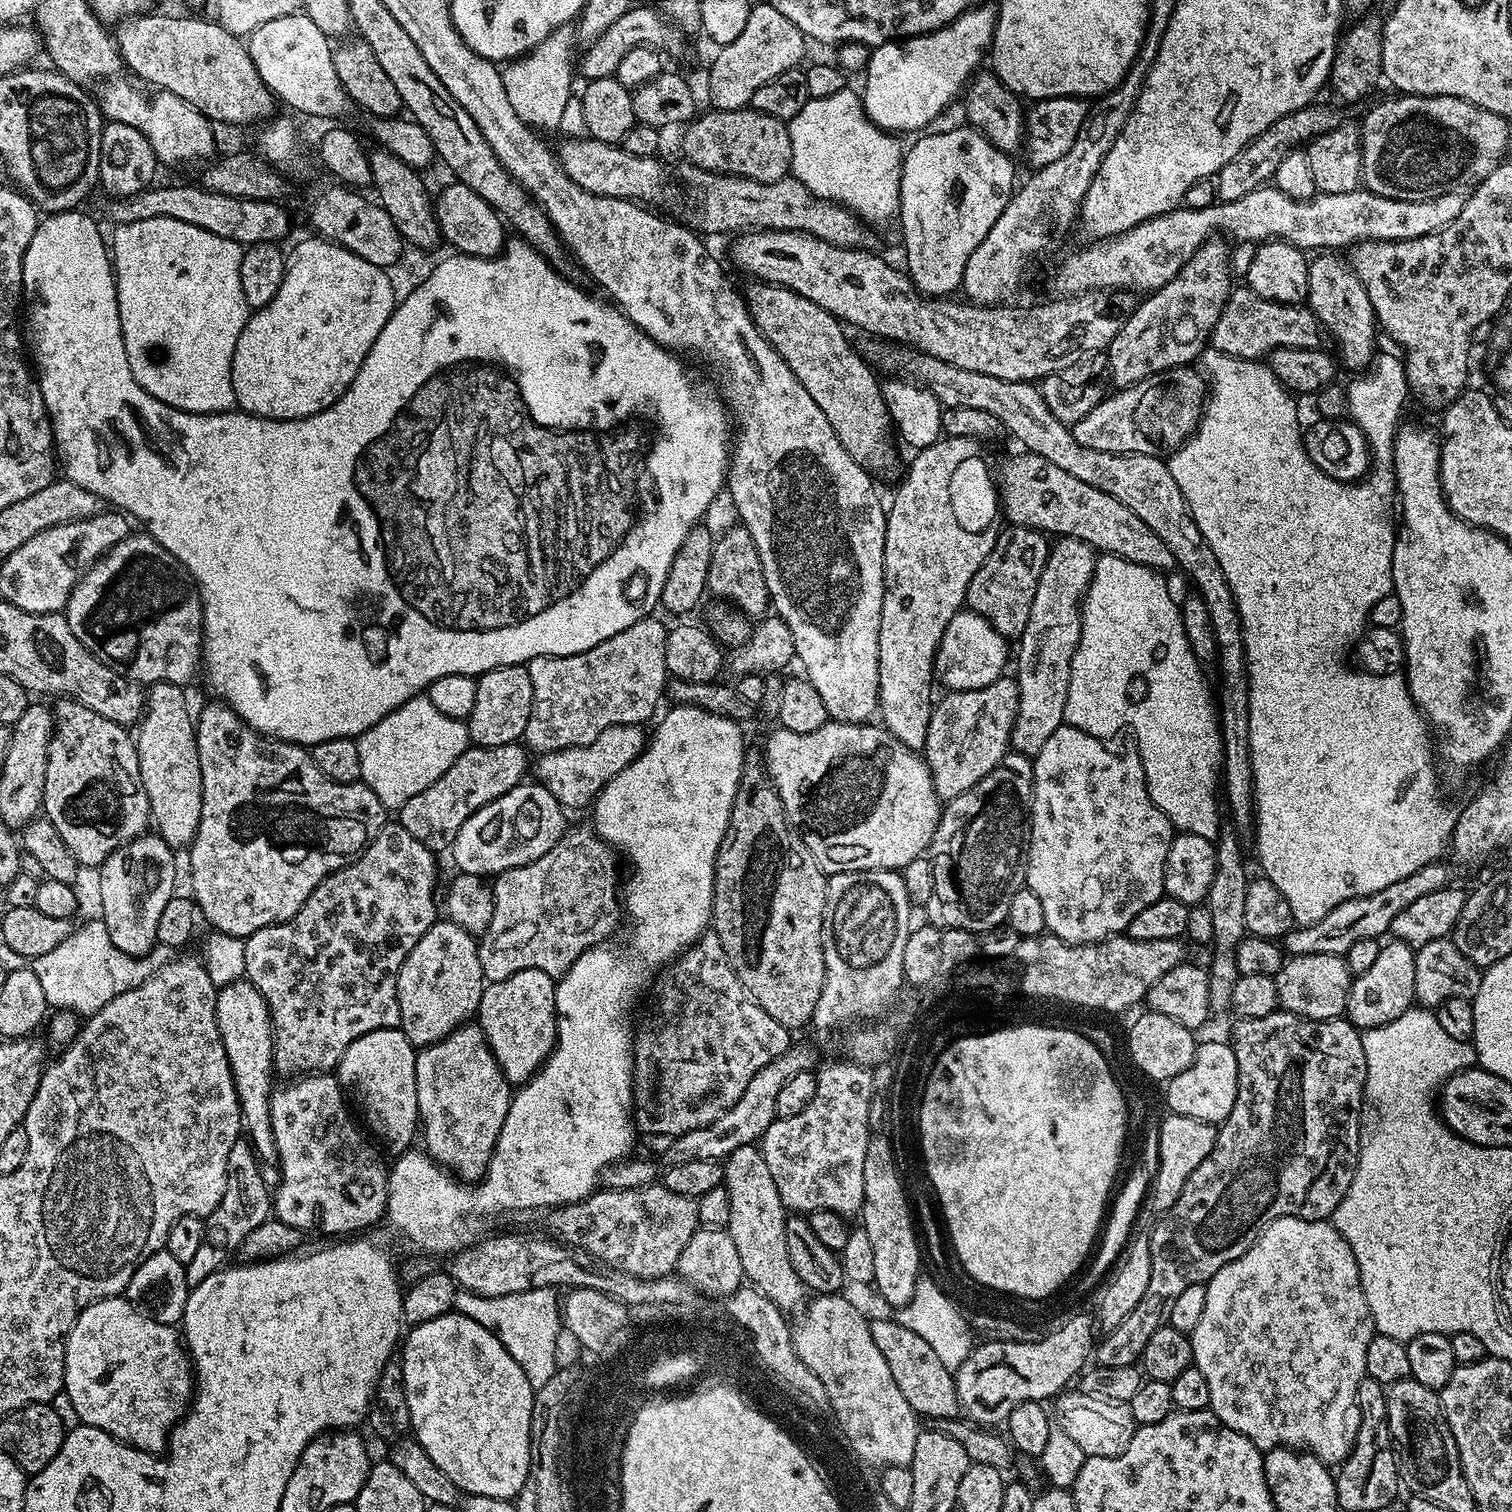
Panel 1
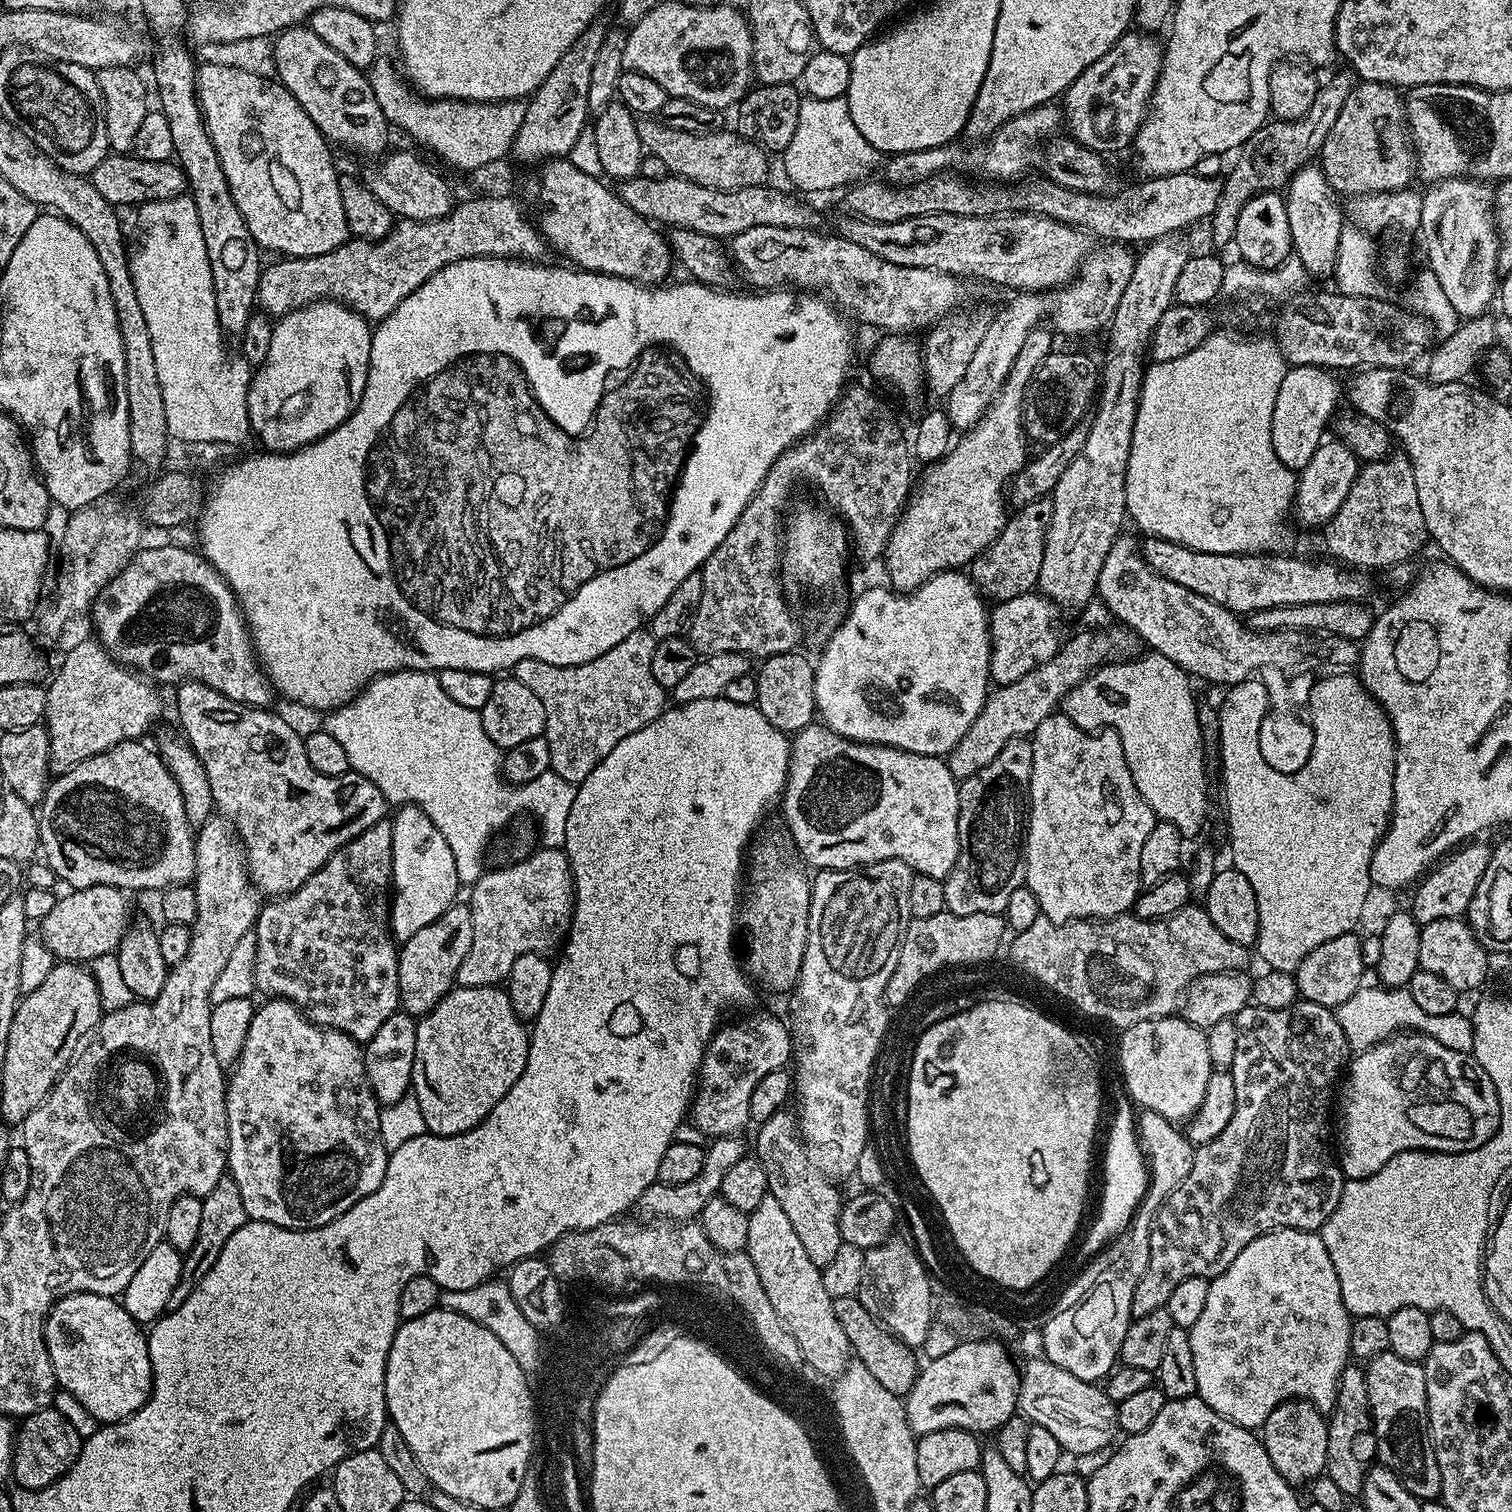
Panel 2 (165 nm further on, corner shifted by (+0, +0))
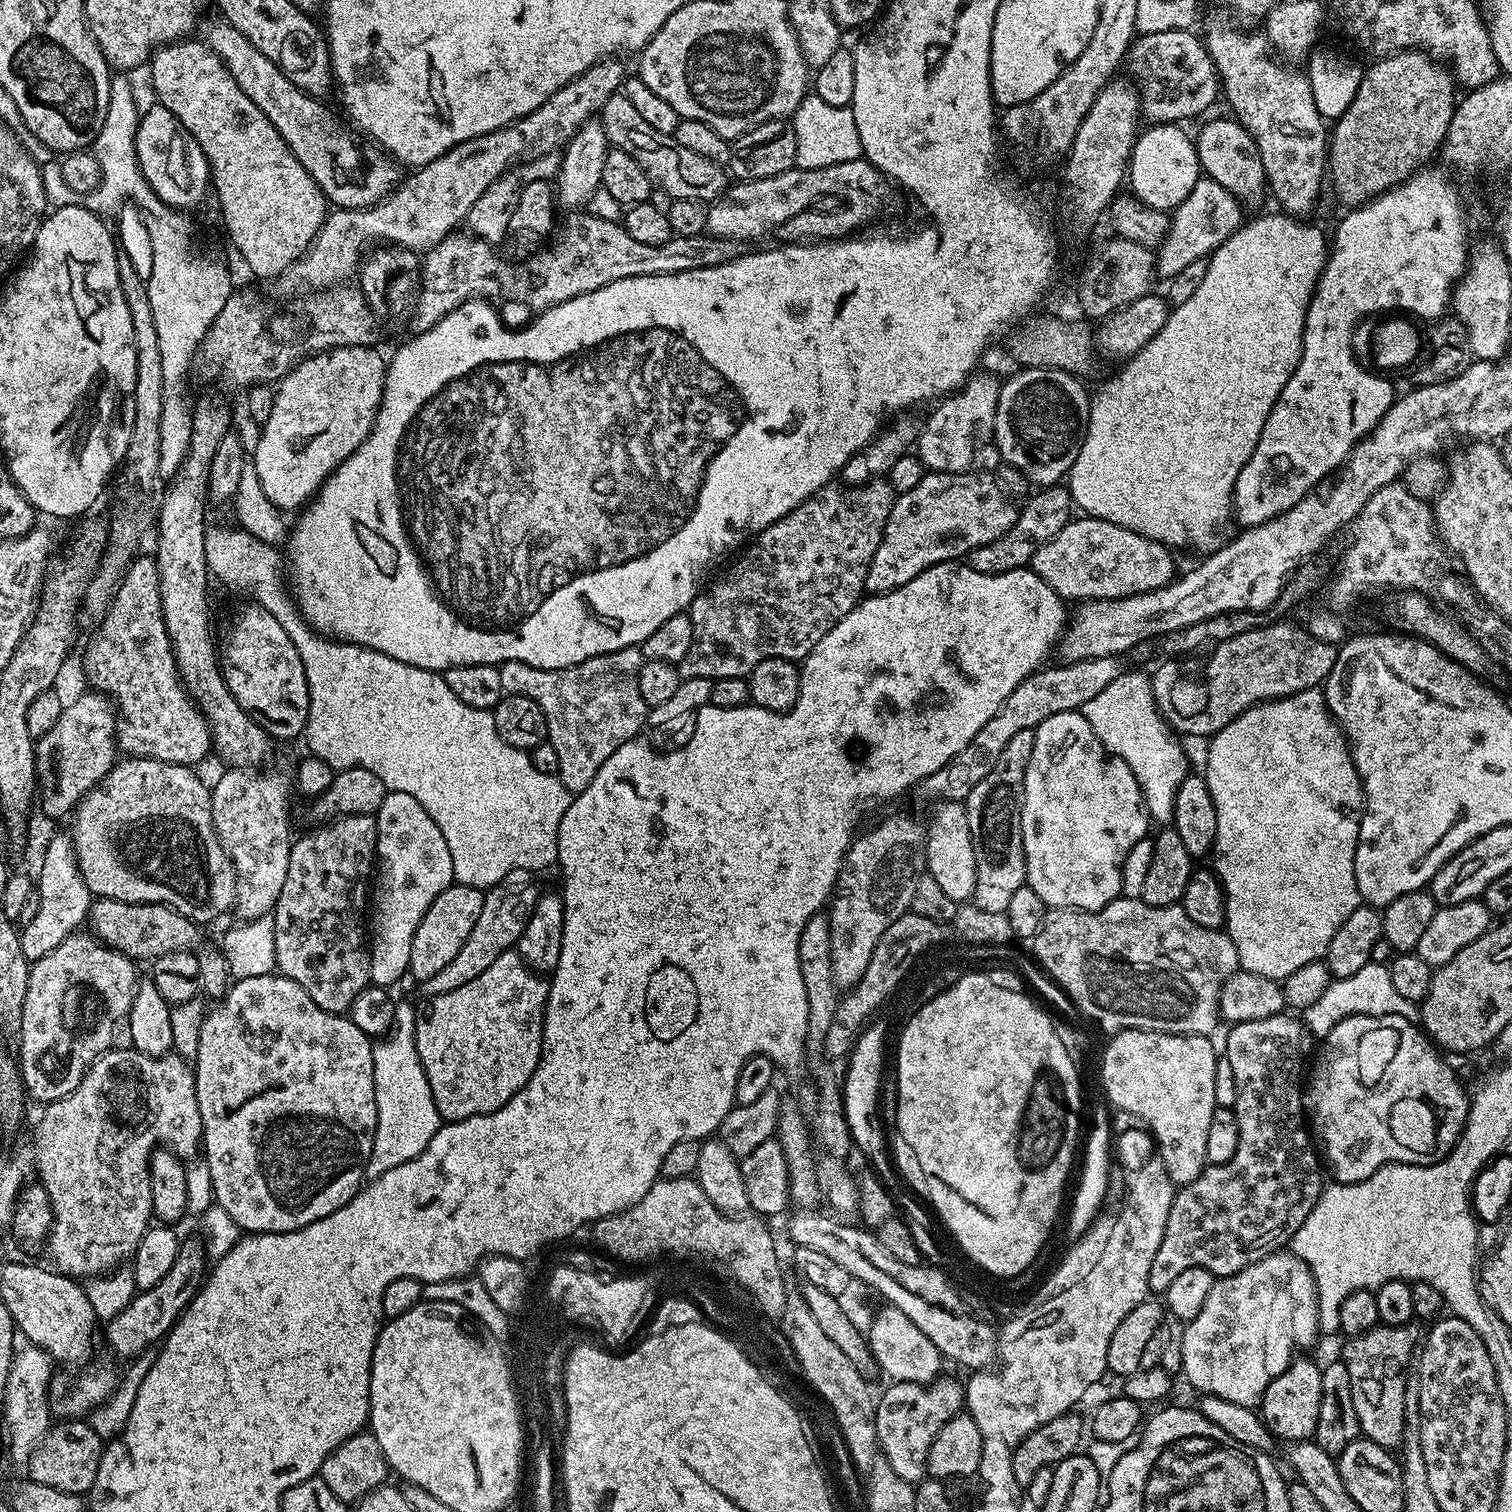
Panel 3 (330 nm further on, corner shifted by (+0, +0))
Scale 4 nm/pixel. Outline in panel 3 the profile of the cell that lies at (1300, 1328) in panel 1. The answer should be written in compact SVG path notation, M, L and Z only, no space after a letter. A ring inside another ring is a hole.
M1274 1251L1232 1276L1217 1278L1198 1318L1187 1321L1183 1330L1182 1376L1197 1388L1197 1393L1217 1396L1226 1402L1238 1402L1238 1406L1255 1409L1266 1394L1266 1386L1270 1386L1270 1382L1292 1364L1292 1351L1310 1347L1316 1336L1321 1335L1316 1283L1312 1281L1308 1267L1291 1251Z

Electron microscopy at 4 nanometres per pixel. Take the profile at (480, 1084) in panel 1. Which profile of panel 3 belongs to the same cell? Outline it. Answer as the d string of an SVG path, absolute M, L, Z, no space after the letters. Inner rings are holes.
M509 950L498 954L496 961L486 966L474 982L466 982L466 986L458 986L458 990L433 996L424 1009L419 1009L416 1049L426 1070L441 1121L455 1122L496 1112L530 1082L542 1054L548 985L549 981L541 973L533 972L519 952Z

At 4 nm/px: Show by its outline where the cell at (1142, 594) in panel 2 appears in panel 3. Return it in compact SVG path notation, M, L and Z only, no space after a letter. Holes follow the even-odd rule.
M1084 514L1079 518L1069 520L1068 525L1049 544L1044 544L1032 555L1032 571L1042 578L1042 582L1049 584L1061 600L1121 600L1124 596L1153 592L1155 588L1172 583L1177 575L1176 564L1172 561L1173 553L1165 545L1157 540L1149 540L1134 530L1126 530L1114 522L1099 520L1096 516Z

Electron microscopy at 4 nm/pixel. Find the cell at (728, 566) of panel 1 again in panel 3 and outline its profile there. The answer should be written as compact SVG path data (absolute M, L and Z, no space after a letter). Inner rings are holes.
M884 478L859 486L841 487L833 482L827 488L820 488L809 500L803 500L781 520L775 520L769 528L763 528L743 549L744 556L737 555L737 560L725 570L724 576L718 577L705 592L703 589L692 599L690 615L694 638L686 658L682 658L678 666L681 681L747 677L758 662L775 656L803 661L827 632L861 603L865 595L864 579L874 558L874 550L878 550L878 542L882 542L896 498L897 493Z

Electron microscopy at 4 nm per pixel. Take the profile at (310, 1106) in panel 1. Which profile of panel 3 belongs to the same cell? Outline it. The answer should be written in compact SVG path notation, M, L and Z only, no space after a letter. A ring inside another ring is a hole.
M273 974L258 978L242 978L236 980L223 993L224 1001L200 1024L200 1037L196 1040L196 1093L198 1094L198 1110L202 1114L204 1139L202 1141L202 1157L208 1163L208 1180L212 1183L212 1192L216 1195L215 1203L245 1233L258 1232L293 1232L299 1228L318 1222L318 1218L326 1218L326 1214L334 1214L342 1206L346 1206L355 1198L366 1180L368 1159L372 1157L372 1135L376 1132L376 1091L374 1090L374 1056L373 1041L347 1015L327 1012L290 978Z

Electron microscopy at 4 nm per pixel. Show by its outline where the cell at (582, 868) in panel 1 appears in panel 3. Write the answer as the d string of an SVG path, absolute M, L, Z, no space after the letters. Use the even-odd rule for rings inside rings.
M497 886L484 892L482 914L478 914L478 922L474 922L474 930L470 930L470 938L466 938L462 950L454 954L454 962L442 966L442 970L438 970L434 978L422 981L425 997L446 994L450 990L458 990L458 986L466 986L466 982L474 982L474 978L478 978L478 974L482 974L486 966L496 961L498 954L509 951L515 945L522 934L524 924L532 915L538 892L537 889L524 888L517 896L511 896L506 889L507 887Z

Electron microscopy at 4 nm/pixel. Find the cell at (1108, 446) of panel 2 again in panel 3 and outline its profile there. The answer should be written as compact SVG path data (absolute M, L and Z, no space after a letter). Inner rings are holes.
M1202 178L1194 186L1194 190L1190 190L1190 194L1185 200L1171 213L1172 225L1168 231L1168 237L1164 239L1156 252L1156 270L1161 277L1171 278L1179 274L1180 271L1186 270L1186 266L1198 259L1211 257L1218 246L1222 246L1222 242L1226 242L1226 238L1230 238L1230 234L1234 234L1240 225L1245 223L1246 215L1242 209L1241 201L1230 190L1226 190L1226 186L1222 186L1218 182L1214 182L1211 178Z

